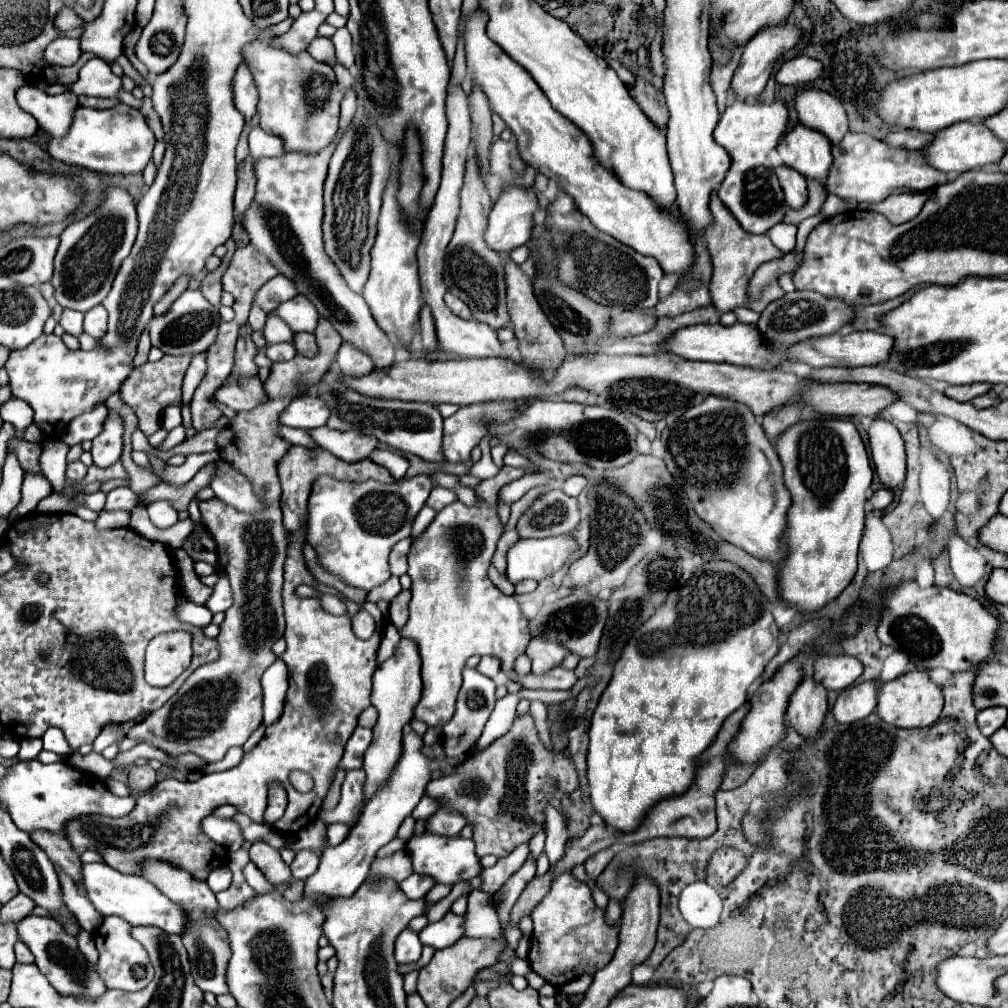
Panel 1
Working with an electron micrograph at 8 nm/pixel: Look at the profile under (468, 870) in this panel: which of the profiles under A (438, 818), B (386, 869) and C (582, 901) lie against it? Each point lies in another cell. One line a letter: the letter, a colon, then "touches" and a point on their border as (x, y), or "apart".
A: touches (441, 834)
B: touches (411, 859)
C: apart

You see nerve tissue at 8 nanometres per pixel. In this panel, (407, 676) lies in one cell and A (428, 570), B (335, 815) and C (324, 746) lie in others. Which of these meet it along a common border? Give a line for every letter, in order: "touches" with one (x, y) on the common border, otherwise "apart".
A: touches (420, 670)
B: touches (363, 785)
C: touches (372, 685)

